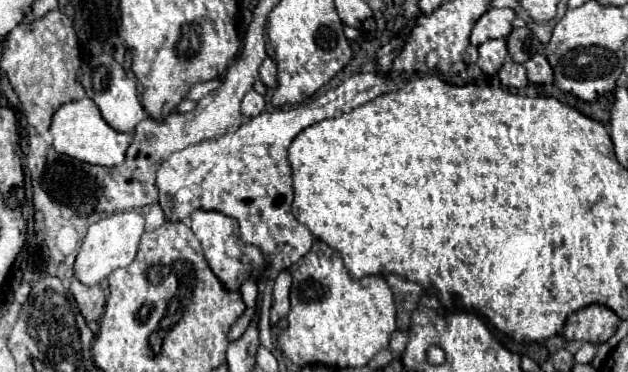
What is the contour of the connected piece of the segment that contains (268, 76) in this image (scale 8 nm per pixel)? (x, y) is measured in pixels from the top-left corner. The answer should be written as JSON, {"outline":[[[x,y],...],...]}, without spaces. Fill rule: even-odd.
{"outline":[[[270,57],[264,59],[264,63],[260,67],[260,81],[270,89],[276,87],[276,63],[274,63],[274,59],[270,59]]]}

